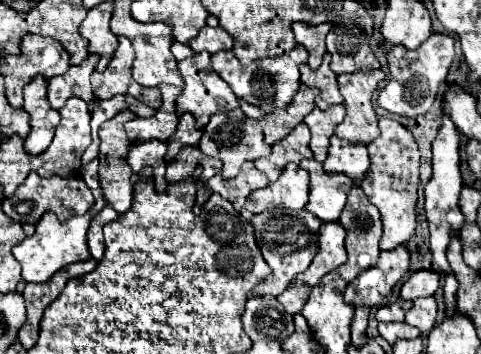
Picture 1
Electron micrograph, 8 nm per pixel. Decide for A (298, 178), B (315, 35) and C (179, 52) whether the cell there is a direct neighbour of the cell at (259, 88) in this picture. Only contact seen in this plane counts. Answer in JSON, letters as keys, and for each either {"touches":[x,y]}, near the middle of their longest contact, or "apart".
{"A":"apart","B":{"touches":[305,49]},"C":"apart"}

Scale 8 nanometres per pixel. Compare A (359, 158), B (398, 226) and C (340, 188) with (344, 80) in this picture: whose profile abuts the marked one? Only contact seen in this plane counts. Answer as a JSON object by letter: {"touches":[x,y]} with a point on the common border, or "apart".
{"A":{"touches":[349,141]},"B":{"touches":[379,131]},"C":"apart"}

